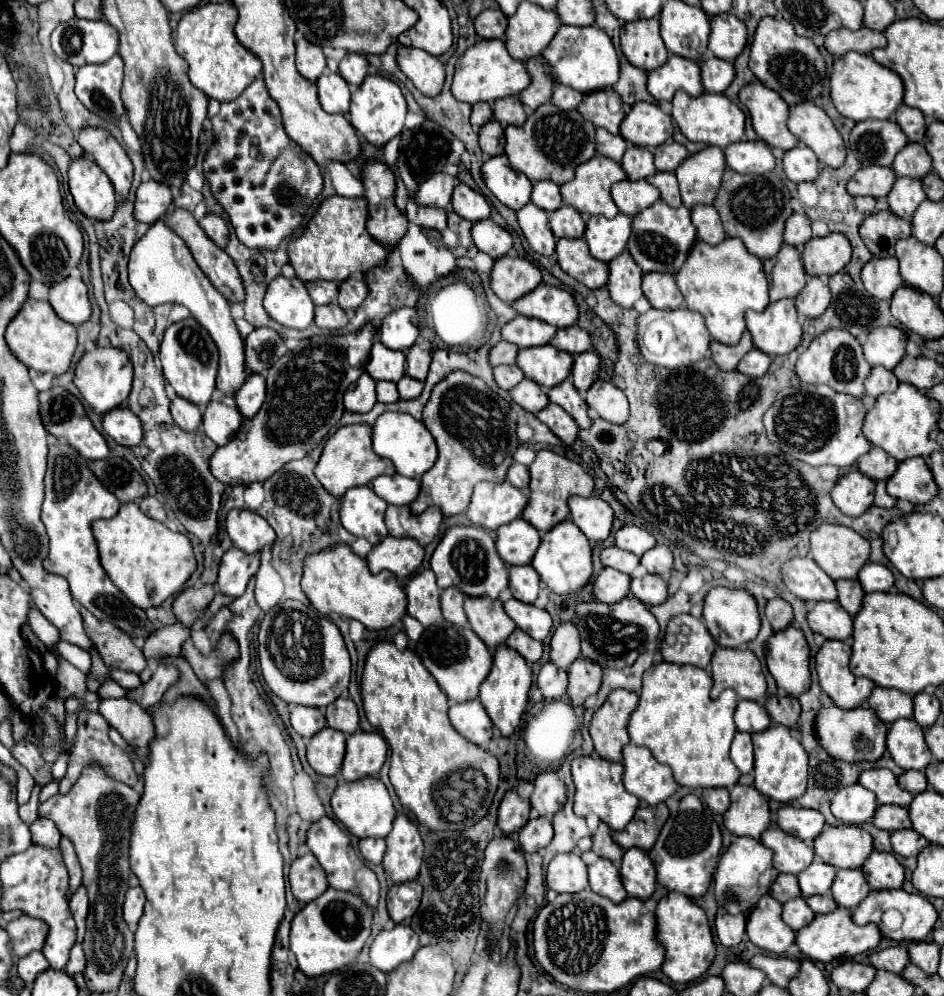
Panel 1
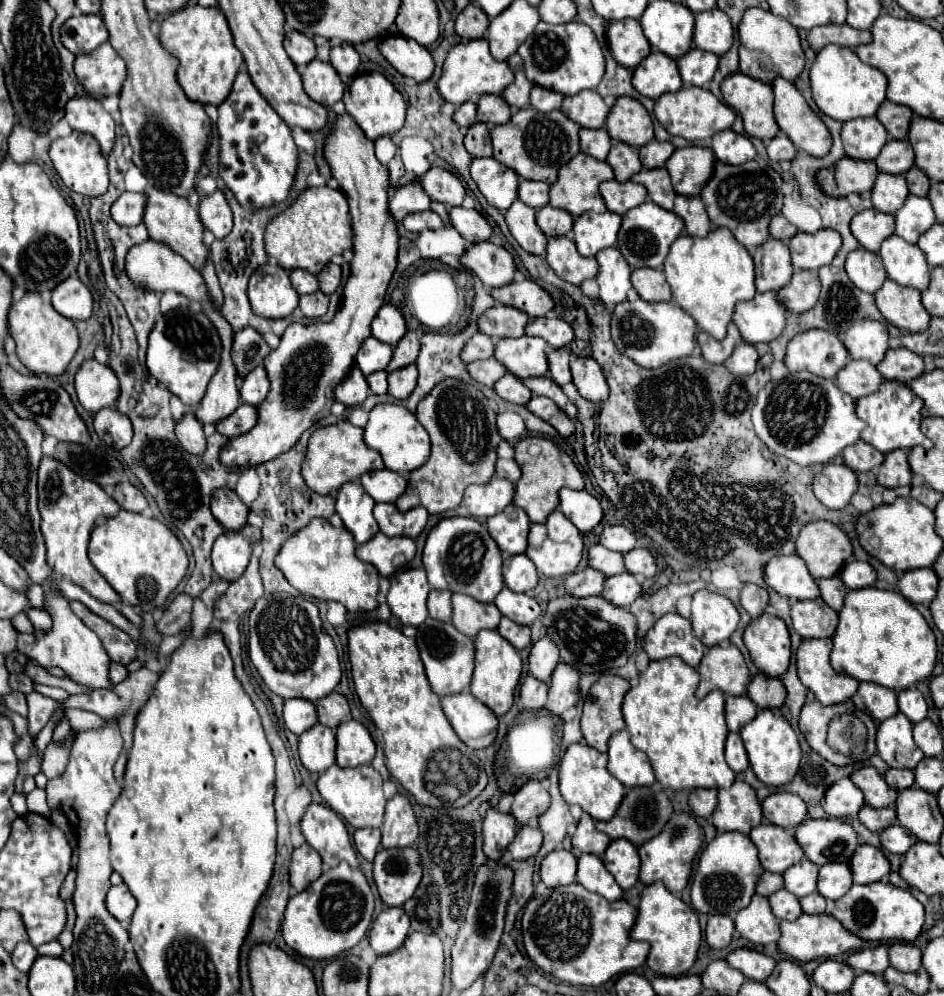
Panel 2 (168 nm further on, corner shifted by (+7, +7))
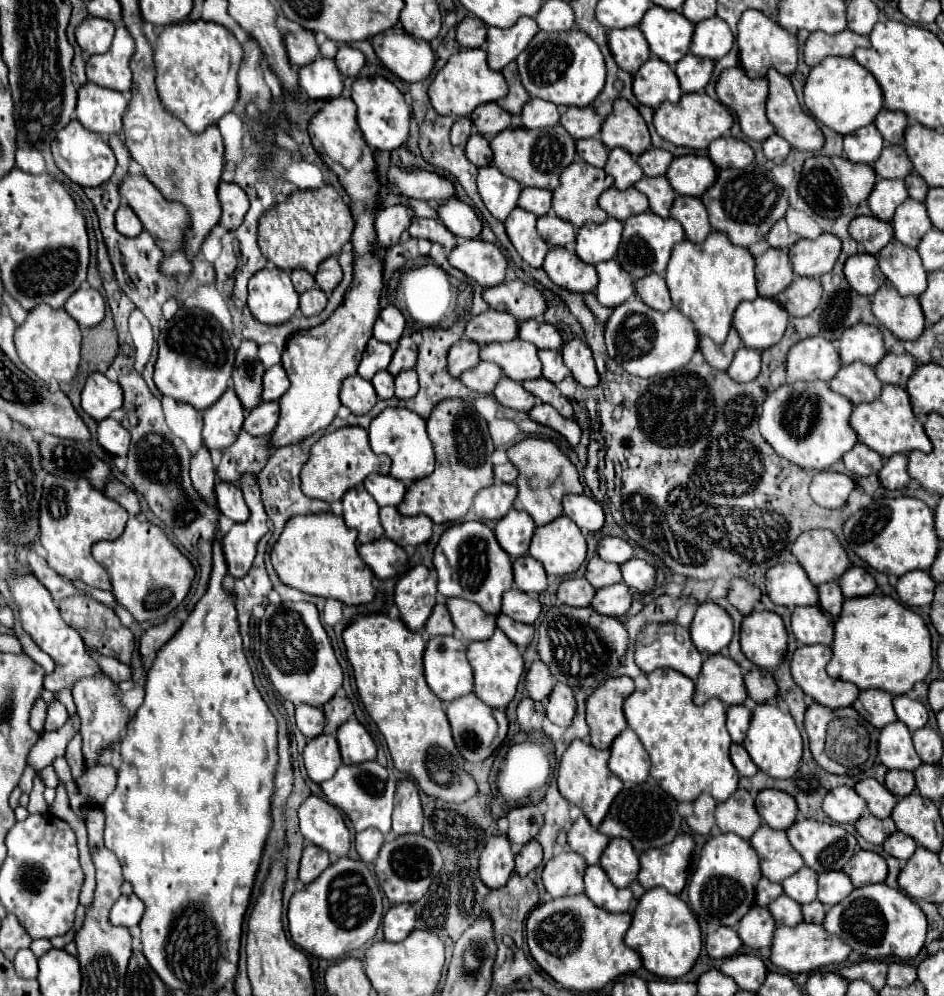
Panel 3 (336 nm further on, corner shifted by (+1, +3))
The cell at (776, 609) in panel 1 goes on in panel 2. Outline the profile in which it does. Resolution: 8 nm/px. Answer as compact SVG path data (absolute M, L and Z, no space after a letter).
M745 584L739 594L739 602L751 618L757 618L761 612L765 612L769 604L769 594L765 588L759 588L755 584Z

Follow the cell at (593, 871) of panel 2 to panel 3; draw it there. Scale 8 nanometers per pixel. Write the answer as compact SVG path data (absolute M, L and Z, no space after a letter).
M599 864L587 866L585 870L585 894L609 912L627 912L631 902L631 890L615 888Z

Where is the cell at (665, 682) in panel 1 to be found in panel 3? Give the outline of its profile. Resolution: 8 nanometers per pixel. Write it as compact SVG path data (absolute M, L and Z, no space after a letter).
M655 670L647 676L649 688L635 690L623 704L629 728L639 736L651 758L651 776L675 800L695 800L707 792L717 802L725 802L737 790L739 772L729 760L731 738L725 728L727 706L717 698L695 706L695 684L677 670Z

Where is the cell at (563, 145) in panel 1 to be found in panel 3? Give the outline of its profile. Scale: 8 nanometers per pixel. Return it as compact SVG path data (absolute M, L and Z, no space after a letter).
M561 124L551 128L507 128L491 140L493 164L509 178L517 180L521 186L537 186L545 190L555 190L559 186L559 174L575 160L575 138L563 130Z

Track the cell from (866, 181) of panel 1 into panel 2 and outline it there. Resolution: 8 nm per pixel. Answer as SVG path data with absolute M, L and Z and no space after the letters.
M845 156L829 168L817 170L815 180L823 194L831 198L845 198L849 194L869 192L877 174L875 162L861 162Z

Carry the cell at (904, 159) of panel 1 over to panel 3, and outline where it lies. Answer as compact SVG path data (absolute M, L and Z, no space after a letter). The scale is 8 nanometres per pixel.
M885 146L873 168L879 178L891 178L891 180L905 178L907 174L913 172L911 160L907 158L903 146Z

